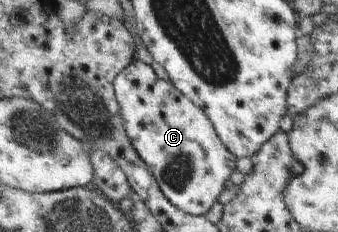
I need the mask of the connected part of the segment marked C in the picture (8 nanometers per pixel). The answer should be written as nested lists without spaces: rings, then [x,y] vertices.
[[[137,59],[126,70],[122,70],[122,74],[118,74],[118,82],[114,82],[114,86],[118,90],[118,102],[122,103],[122,116],[130,140],[142,160],[150,166],[166,198],[191,215],[206,214],[218,202],[218,196],[226,190],[226,182],[230,180],[232,172],[237,170],[239,159],[222,142],[209,115],[197,103],[192,102],[185,92],[180,92],[173,82],[160,80],[154,68]]]

